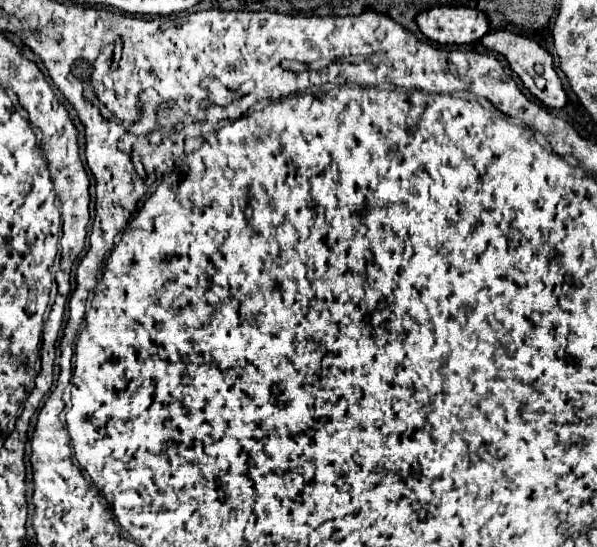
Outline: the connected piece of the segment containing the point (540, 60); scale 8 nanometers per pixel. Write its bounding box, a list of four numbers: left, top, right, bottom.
[481,30,565,108]

